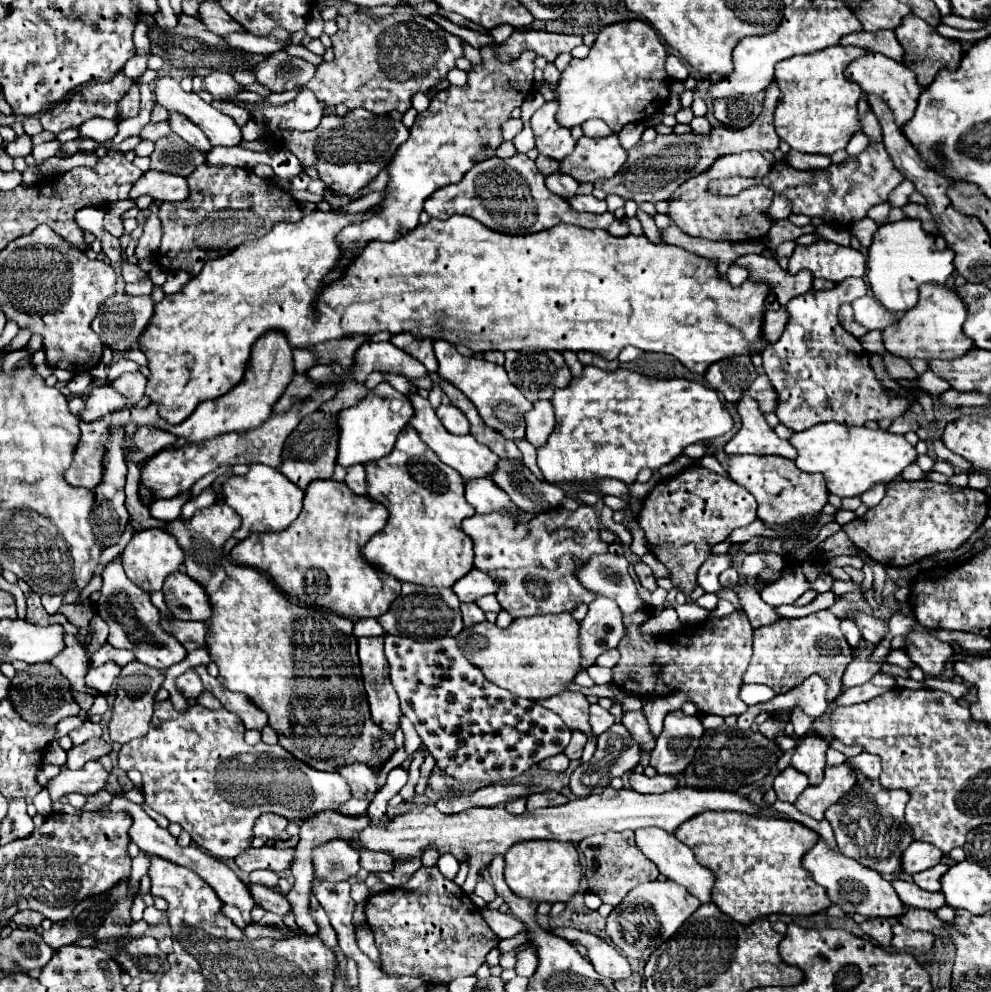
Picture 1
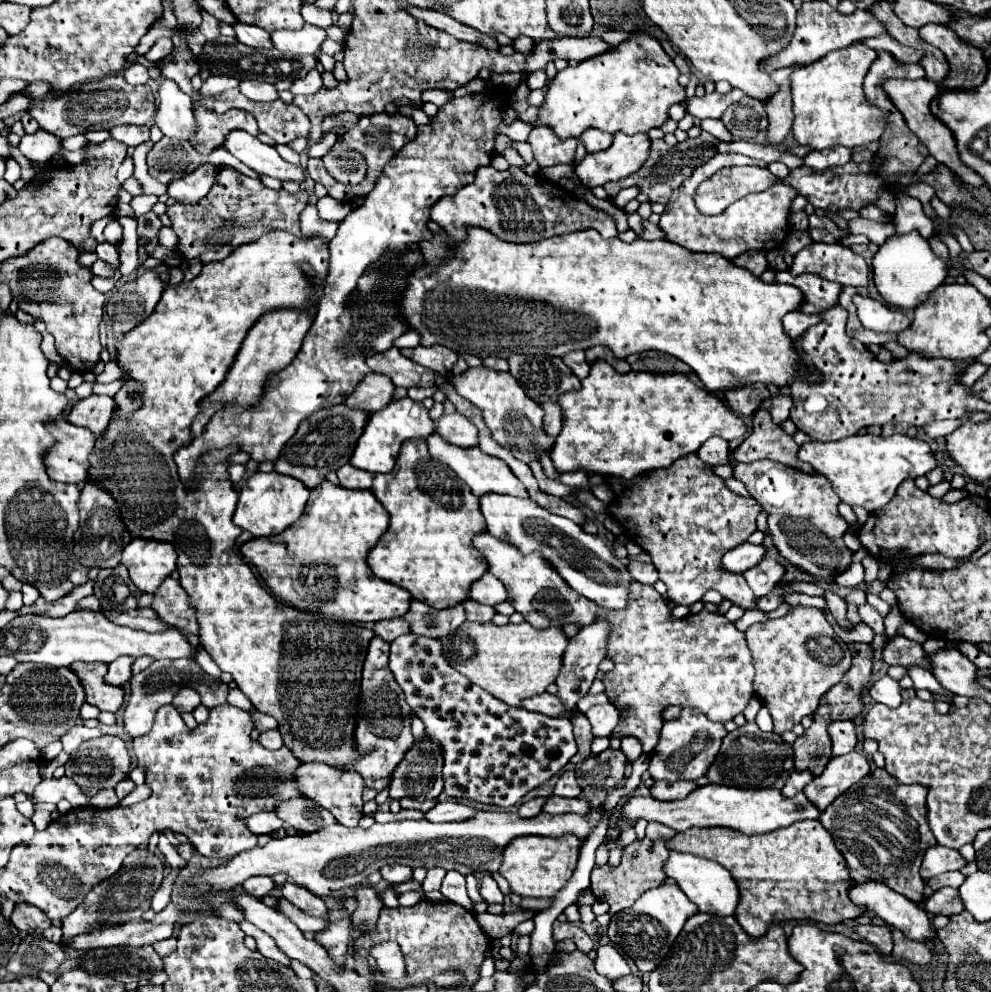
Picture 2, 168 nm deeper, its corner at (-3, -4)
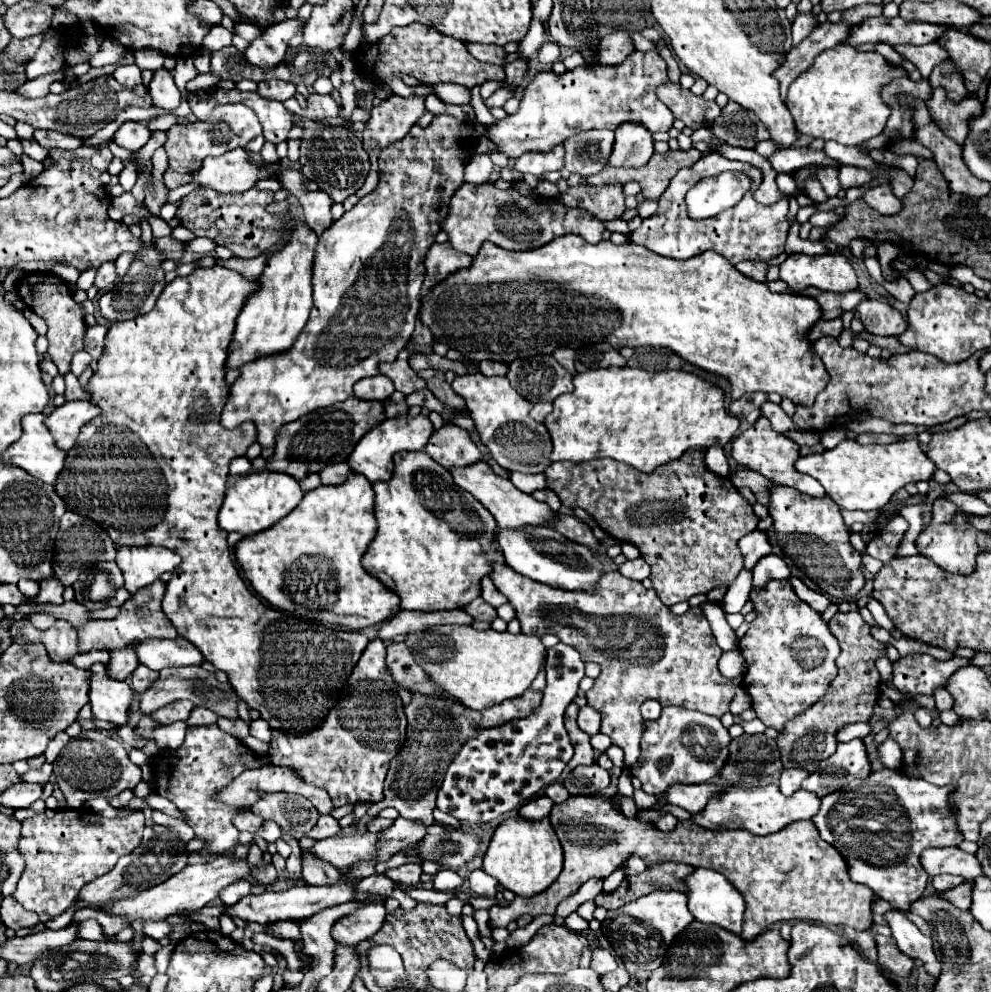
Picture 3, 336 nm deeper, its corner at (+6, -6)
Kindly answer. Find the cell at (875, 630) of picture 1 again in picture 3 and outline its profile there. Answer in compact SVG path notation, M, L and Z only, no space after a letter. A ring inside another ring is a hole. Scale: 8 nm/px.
M911 655L899 659L893 667L893 687L903 695L909 695L909 699L919 693L933 695L935 689L947 687L949 677L965 665L971 665L971 661L959 657L937 661L931 655Z

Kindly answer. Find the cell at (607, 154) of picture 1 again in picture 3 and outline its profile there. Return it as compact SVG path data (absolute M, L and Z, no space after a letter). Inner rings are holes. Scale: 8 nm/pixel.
M621 123L615 131L615 145L607 167L643 167L655 151L653 143L651 131L643 123Z

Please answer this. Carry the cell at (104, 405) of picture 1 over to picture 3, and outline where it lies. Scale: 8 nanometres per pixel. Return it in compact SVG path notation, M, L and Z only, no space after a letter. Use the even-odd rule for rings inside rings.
M67 401L61 407L55 407L53 413L45 419L55 443L59 449L69 451L79 435L79 429L97 417L101 409L91 401Z

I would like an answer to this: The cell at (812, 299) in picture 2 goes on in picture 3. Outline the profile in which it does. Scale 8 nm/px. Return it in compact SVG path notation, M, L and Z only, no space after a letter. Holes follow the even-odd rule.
M805 289L801 293L813 297L821 305L823 319L841 317L845 311L853 311L863 299L867 299L867 295L859 289L853 289L849 293L825 293L821 289Z

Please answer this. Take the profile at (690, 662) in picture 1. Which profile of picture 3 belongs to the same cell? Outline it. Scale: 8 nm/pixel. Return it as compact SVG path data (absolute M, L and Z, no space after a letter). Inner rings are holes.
M493 565L491 577L517 609L517 619L525 635L543 637L553 633L561 643L577 649L583 661L595 661L603 669L613 661L613 681L607 683L599 677L593 691L587 693L587 703L601 713L601 733L609 735L613 745L623 749L627 767L639 757L643 733L639 707L643 701L657 699L661 705L695 709L713 717L723 717L729 711L739 681L719 673L717 661L723 651L715 643L701 607L691 607L685 615L673 615L661 603L655 589L645 589L641 582L623 577L619 571L605 573L593 593L565 593L527 579L507 565ZM611 683L613 687L605 687Z

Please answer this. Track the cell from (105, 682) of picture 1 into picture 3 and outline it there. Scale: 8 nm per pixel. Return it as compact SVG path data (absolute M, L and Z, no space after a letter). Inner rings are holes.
M129 645L129 649L123 649L121 653L111 653L111 663L107 665L109 677L117 677L119 681L125 681L127 677L131 677L137 665L139 659L135 653L135 645Z

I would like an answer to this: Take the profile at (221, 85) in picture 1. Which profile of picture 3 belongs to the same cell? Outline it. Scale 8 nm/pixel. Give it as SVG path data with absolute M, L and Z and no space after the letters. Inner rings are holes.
M269 79L269 81L261 81L259 83L259 91L261 97L267 99L277 99L277 101L285 101L289 97L295 97L297 87L293 83L287 81L279 81L279 79Z

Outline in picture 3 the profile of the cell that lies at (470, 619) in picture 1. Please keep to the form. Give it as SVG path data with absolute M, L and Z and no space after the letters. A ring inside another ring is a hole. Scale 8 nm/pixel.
M477 597L475 601L471 601L467 607L465 607L465 611L471 615L471 617L475 617L475 621L493 621L493 619L497 619L497 609L493 607L493 605L489 605L489 603L485 603L481 597Z

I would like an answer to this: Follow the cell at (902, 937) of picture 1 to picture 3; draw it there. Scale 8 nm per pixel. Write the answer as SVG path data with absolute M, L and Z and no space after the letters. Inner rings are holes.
M875 935L877 941L877 951L879 951L879 965L885 967L887 971L891 971L893 975L909 975L913 969L913 961L909 957L905 957L895 941L891 937L883 937L883 935Z

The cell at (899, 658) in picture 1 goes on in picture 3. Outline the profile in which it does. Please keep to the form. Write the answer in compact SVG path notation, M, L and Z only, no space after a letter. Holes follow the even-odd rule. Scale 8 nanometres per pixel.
M937 689L937 693L933 697L935 697L935 703L937 703L939 711L953 709L953 697L951 697L951 693L947 689Z

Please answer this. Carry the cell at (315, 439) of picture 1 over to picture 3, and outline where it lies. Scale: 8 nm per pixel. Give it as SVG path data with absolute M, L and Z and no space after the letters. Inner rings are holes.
M349 397L347 401L325 409L317 409L281 427L281 431L277 433L275 455L267 459L267 469L289 473L297 481L301 481L309 473L319 473L325 465L345 461L353 451L353 445L357 445L357 441L365 433L369 433L385 419L387 417L383 411L383 401L363 401L357 397Z

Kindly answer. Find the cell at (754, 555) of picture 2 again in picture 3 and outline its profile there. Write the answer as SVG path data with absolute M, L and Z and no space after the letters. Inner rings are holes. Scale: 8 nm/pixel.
M759 529L753 531L753 533L747 533L739 541L739 549L741 549L743 557L745 557L745 567L747 569L753 569L755 563L761 557L765 557L765 555L769 555L773 551L773 547L771 547L771 543L767 539L767 533L765 531L759 531Z

